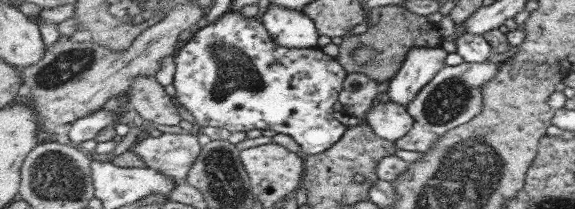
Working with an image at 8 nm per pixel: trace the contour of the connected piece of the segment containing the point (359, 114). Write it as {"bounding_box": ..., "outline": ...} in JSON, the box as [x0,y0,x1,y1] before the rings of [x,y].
{"bounding_box":[339,73,379,121],"outline":[[[349,73],[339,94],[343,111],[362,121],[377,98],[379,82],[363,73]]]}

